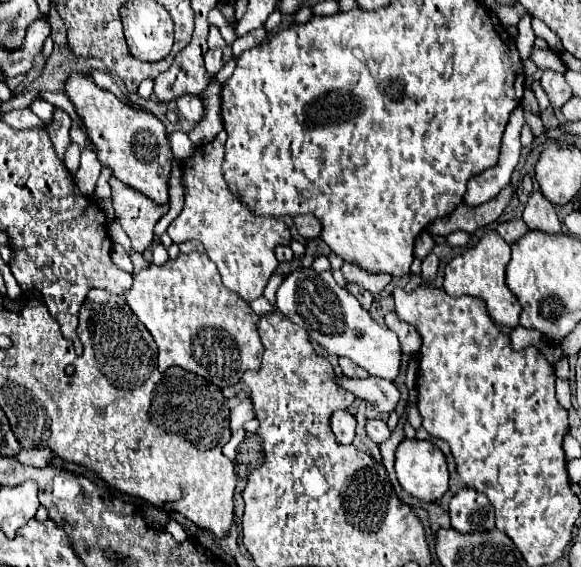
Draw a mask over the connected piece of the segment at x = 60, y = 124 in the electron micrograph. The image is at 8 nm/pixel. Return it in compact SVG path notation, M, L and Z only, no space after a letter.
M56 109L54 111L54 123L48 127L48 133L50 133L50 139L54 143L54 149L56 149L56 155L58 159L64 163L64 155L68 151L68 147L72 145L72 139L70 139L70 129L72 129L72 121L70 121L70 115L62 109Z

